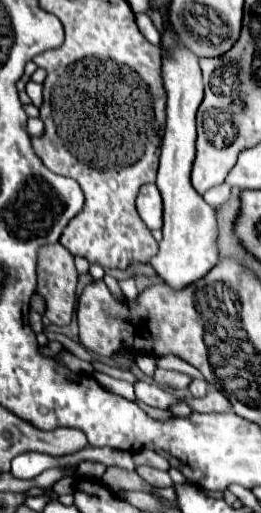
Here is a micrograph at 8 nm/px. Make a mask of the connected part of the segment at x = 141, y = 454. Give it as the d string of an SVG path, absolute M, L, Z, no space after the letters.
M137 451L137 453L133 453L133 461L135 461L137 467L139 465L151 465L151 467L157 467L161 471L167 471L169 469L169 461L163 459L163 457L159 457L153 451Z

